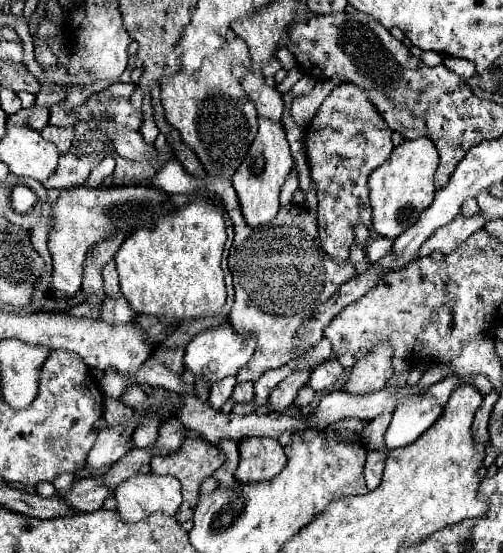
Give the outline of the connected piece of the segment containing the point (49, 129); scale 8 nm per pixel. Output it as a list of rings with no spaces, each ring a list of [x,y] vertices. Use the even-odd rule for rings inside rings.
[[[47,125],[41,135],[55,143],[55,147],[59,149],[59,153],[67,153],[69,147],[71,147],[71,141],[73,141],[73,135],[75,135],[75,129],[73,127],[53,127],[53,125]]]

